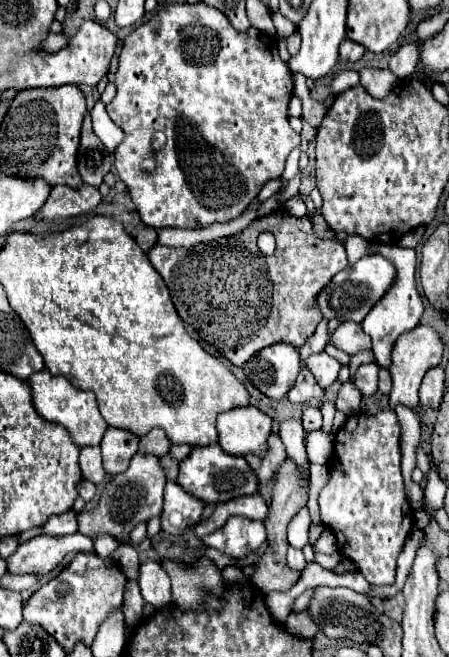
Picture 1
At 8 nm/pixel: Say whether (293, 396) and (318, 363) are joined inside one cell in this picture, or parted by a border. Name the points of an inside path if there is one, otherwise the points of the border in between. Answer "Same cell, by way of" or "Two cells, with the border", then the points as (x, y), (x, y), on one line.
Two cells, with the border (304, 364), (310, 369), (310, 372), (312, 372), (312, 374), (314, 375), (316, 382), (319, 382), (325, 389)

